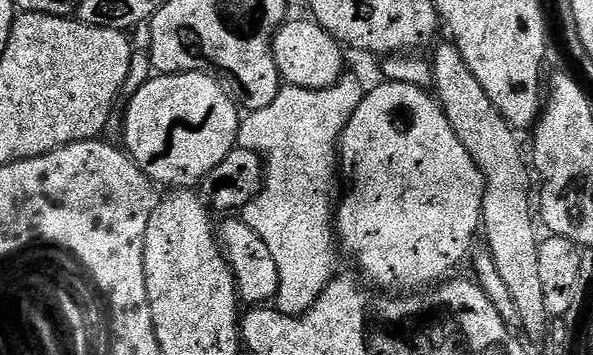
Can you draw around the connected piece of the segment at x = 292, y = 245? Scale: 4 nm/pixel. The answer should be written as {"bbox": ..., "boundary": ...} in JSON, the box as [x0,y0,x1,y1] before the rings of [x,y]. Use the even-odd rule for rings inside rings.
{"bbox":[237,73,365,315],"boundary":[[[344,73],[332,86],[322,90],[287,84],[278,91],[272,104],[247,112],[239,120],[237,146],[258,153],[263,160],[261,191],[242,208],[240,218],[263,239],[275,260],[280,283],[274,307],[282,315],[302,315],[319,299],[334,277],[332,271],[338,254],[336,216],[342,196],[339,145],[343,129],[359,108],[365,92],[365,85],[350,73]]]}

